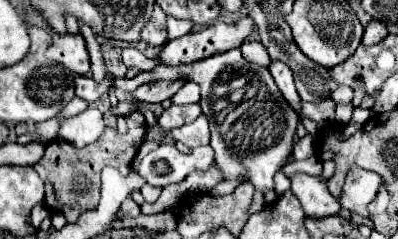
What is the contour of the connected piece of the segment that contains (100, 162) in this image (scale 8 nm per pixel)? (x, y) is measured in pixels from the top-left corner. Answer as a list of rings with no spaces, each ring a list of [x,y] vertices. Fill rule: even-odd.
[[[139,111],[131,113],[125,117],[127,121],[127,133],[121,135],[117,129],[113,127],[107,127],[103,137],[97,141],[97,143],[91,143],[83,149],[77,149],[73,147],[69,141],[63,141],[63,139],[55,139],[51,143],[47,143],[47,149],[45,149],[45,155],[33,165],[33,169],[39,173],[39,177],[43,179],[45,183],[45,205],[49,211],[53,213],[63,213],[65,219],[69,223],[77,221],[77,217],[87,211],[87,209],[93,209],[97,203],[99,203],[99,187],[101,187],[101,181],[99,181],[99,175],[101,175],[101,169],[111,165],[111,167],[117,167],[121,171],[121,175],[128,175],[131,169],[131,163],[137,155],[137,147],[143,143],[143,135],[147,133],[147,123],[143,119],[143,115]],[[75,173],[85,173],[91,181],[91,187],[85,195],[73,195],[71,193],[71,179]]]

